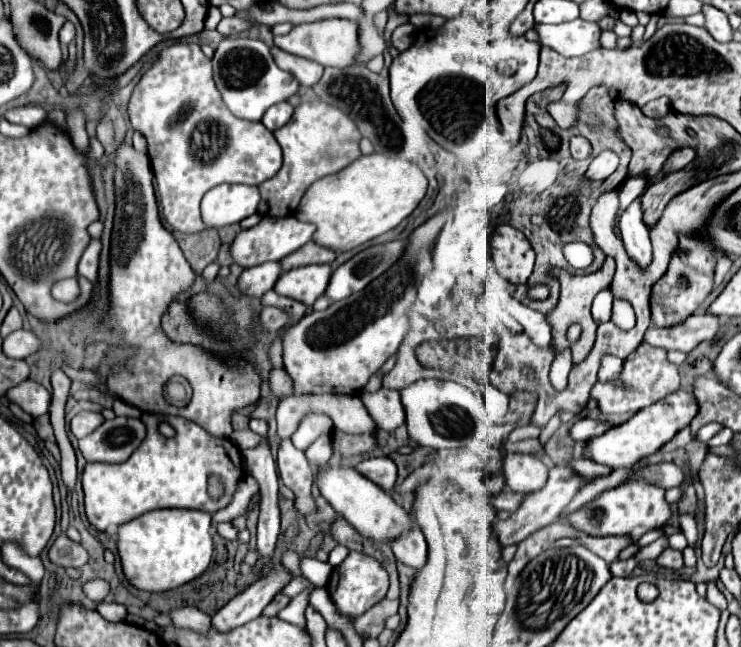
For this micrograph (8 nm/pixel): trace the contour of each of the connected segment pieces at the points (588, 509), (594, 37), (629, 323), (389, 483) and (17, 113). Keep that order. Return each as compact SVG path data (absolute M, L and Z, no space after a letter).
M632 481L632 483L624 483L620 487L604 491L592 503L572 513L568 517L568 523L586 531L588 535L606 537L606 535L630 533L632 541L636 541L642 533L664 525L668 519L670 519L670 507L664 501L664 489L650 485L646 481Z
M580 17L558 25L536 23L534 31L540 45L550 47L564 57L580 57L600 47L600 27Z
M614 299L614 309L612 309L612 321L620 329L632 329L634 327L634 311L626 301Z
M372 457L366 461L360 461L356 465L356 469L368 477L370 481L374 481L376 485L380 485L384 491L390 491L396 483L396 463L390 457Z
M26 105L26 107L14 107L14 109L8 109L4 113L4 117L10 121L10 123L18 123L18 125L26 125L30 129L38 127L40 123L46 121L46 111L38 105Z

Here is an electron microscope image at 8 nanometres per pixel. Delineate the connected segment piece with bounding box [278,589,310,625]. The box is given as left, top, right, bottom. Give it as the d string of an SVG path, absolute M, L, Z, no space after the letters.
M310 589L302 591L300 595L296 595L296 597L278 613L278 617L280 617L282 621L294 623L294 625L306 625L306 621L304 621L304 609L308 607L308 593L310 593Z

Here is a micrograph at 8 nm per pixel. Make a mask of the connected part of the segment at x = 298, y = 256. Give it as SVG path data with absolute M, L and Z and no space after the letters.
M310 241L308 245L300 247L296 253L290 253L288 257L284 257L284 261L280 263L282 263L282 271L290 271L294 267L312 265L312 263L332 263L334 259L336 259L336 253L332 249Z

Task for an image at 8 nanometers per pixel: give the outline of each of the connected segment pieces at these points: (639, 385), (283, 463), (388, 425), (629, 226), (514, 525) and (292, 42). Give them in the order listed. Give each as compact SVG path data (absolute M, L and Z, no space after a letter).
M640 343L636 347L634 353L630 353L620 369L620 377L618 383L614 381L600 381L594 385L590 397L598 401L598 407L602 409L602 413L616 413L616 415L624 415L624 413L636 413L652 403L656 403L658 399L666 397L668 393L680 389L680 373L678 373L678 365L668 361L668 351L660 349L660 347L652 347L648 343Z
M284 441L276 455L278 473L286 487L296 493L296 509L300 515L314 511L314 501L310 497L310 487L314 483L312 467L304 455L304 451L296 449L290 441Z
M380 387L376 393L360 395L364 401L370 417L376 421L378 429L396 431L400 425L406 423L406 411L400 401L400 393Z
M640 197L634 199L628 209L624 209L624 213L620 215L620 233L626 245L628 255L642 267L646 269L646 265L652 259L652 245L650 245L650 237L648 237L648 227L642 221L642 209L640 209Z
M552 467L550 473L548 473L548 483L546 483L542 489L532 491L532 493L526 493L524 499L522 499L522 503L520 503L520 507L518 507L516 511L512 511L506 521L496 521L496 523L494 523L494 533L496 533L496 537L498 537L498 543L500 543L502 547L514 545L514 543L526 539L530 533L534 533L534 531L546 527L546 525L550 525L550 523L558 517L558 513L570 503L570 499L574 497L574 493L576 493L584 483L586 483L586 481L584 481L578 473L568 471L568 469L564 469L564 467Z
M322 19L314 23L302 23L292 27L288 35L274 37L274 45L286 53L312 59L324 67L348 67L356 59L358 53L358 27L348 19Z

